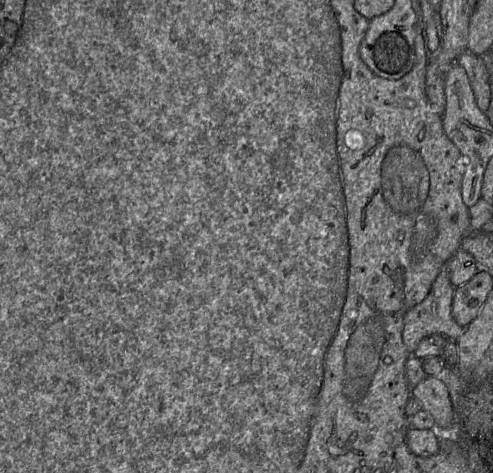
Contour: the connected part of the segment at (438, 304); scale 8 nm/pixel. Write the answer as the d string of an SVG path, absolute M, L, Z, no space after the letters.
M449 265L442 267L427 297L410 311L403 320L402 340L407 352L411 355L420 341L431 335L441 335L456 342L464 333L464 328L456 323L452 316L451 305L455 288L449 279Z

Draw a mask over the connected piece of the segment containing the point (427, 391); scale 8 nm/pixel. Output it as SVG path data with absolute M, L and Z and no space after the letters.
M426 377L411 390L411 397L421 403L422 410L433 417L436 426L450 428L459 423L449 392L441 378Z

